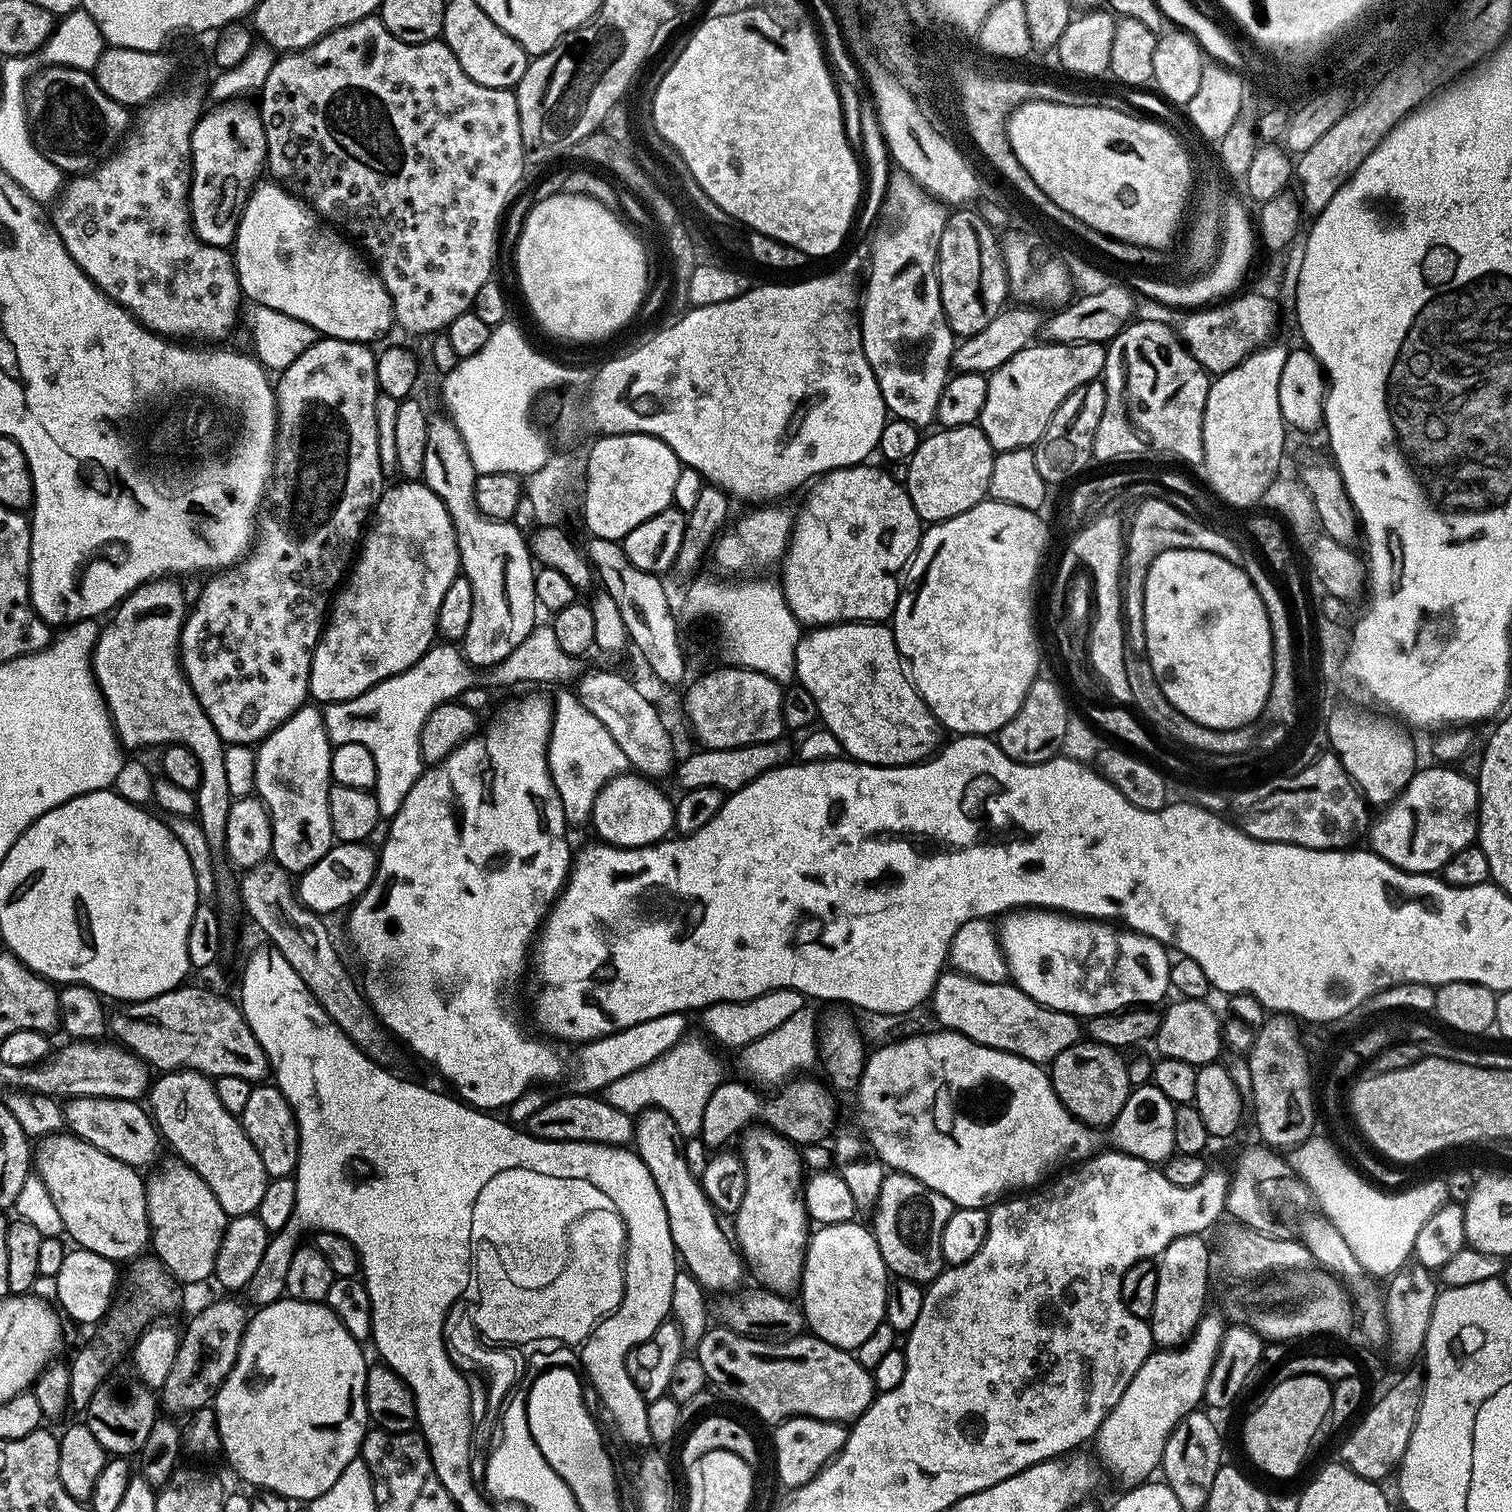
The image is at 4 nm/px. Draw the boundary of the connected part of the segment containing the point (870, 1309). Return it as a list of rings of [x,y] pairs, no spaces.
[[[836,1230],[821,1243],[815,1257],[815,1267],[804,1275],[802,1281],[802,1293],[804,1292],[804,1304],[802,1303],[802,1316],[812,1327],[812,1336],[818,1340],[824,1340],[827,1344],[833,1344],[835,1348],[854,1350],[878,1330],[878,1326],[885,1323],[884,1311],[886,1310],[886,1298],[888,1297],[888,1268],[880,1257],[877,1245],[869,1240],[859,1230]]]

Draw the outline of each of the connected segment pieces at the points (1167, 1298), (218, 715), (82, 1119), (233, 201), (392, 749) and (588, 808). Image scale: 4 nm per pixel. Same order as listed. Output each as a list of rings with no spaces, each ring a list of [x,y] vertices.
[[[1198,1234],[1186,1235],[1175,1241],[1159,1257],[1161,1273],[1158,1274],[1154,1310],[1150,1317],[1152,1341],[1159,1347],[1176,1348],[1187,1343],[1203,1317],[1210,1274],[1210,1254],[1202,1239],[1204,1238]]]
[[[320,338],[315,344],[311,344],[289,368],[279,373],[277,380],[280,381],[275,381],[274,384],[278,417],[275,447],[277,449],[288,448],[288,488],[284,484],[274,485],[273,483],[271,485],[266,496],[266,503],[259,509],[254,521],[254,543],[250,548],[252,553],[241,564],[236,564],[233,568],[210,577],[208,581],[204,580],[200,589],[200,597],[187,609],[186,634],[181,635],[178,643],[178,660],[187,677],[188,687],[196,695],[206,718],[210,720],[214,730],[218,730],[220,739],[229,745],[255,745],[275,731],[280,724],[286,723],[298,709],[305,707],[310,696],[308,683],[312,673],[312,655],[316,649],[316,643],[320,641],[320,633],[324,630],[326,617],[330,611],[330,601],[337,589],[341,587],[353,563],[354,553],[361,543],[362,533],[373,515],[376,504],[380,501],[381,494],[384,493],[386,473],[380,465],[378,422],[376,421],[378,360],[377,357],[372,357],[372,352],[368,348],[371,347],[364,342]]]
[[[74,1096],[62,1108],[62,1120],[71,1135],[98,1146],[106,1154],[118,1158],[124,1164],[141,1166],[156,1152],[158,1129],[153,1117],[144,1112],[135,1100],[115,1100],[105,1096]]]
[[[228,98],[216,109],[205,111],[192,135],[192,224],[201,240],[228,248],[236,239],[244,207],[261,179],[268,158],[264,120],[255,103]]]
[[[407,668],[354,698],[337,700],[325,708],[323,729],[333,745],[358,742],[374,754],[380,811],[385,817],[395,816],[406,794],[410,794],[410,785],[421,761],[420,742],[412,740],[412,708],[416,708],[416,696],[412,696],[412,671]]]
[[[564,692],[562,699],[563,713],[556,731],[556,751],[552,752],[552,764],[556,768],[555,777],[561,791],[565,821],[579,826],[591,819],[595,791],[602,774],[614,766],[623,765],[627,758],[591,707],[582,703],[575,693]]]

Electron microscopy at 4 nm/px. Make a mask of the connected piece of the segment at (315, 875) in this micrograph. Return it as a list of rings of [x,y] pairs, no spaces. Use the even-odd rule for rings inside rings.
[[[333,843],[332,848],[314,866],[307,868],[298,880],[298,895],[300,903],[305,908],[317,914],[324,912],[336,912],[339,908],[347,909],[355,905],[356,901],[363,896],[365,890],[371,886],[376,877],[376,865],[378,852],[374,847],[367,848],[367,843],[341,844]]]

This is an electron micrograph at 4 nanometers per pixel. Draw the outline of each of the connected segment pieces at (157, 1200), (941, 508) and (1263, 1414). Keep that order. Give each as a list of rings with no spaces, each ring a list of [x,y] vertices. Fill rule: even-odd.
[[[179,1158],[171,1159],[157,1172],[147,1174],[144,1181],[150,1248],[181,1285],[200,1284],[215,1271],[217,1248],[230,1217],[224,1213],[222,1206],[218,1206],[210,1186],[206,1186],[189,1164]]]
[[[975,423],[925,435],[908,458],[906,483],[925,521],[951,520],[989,495],[996,449]]]
[[[1295,1376],[1280,1380],[1264,1401],[1244,1420],[1244,1452],[1256,1468],[1268,1476],[1288,1480],[1304,1464],[1312,1439],[1320,1432],[1332,1411],[1332,1384],[1323,1376]]]

